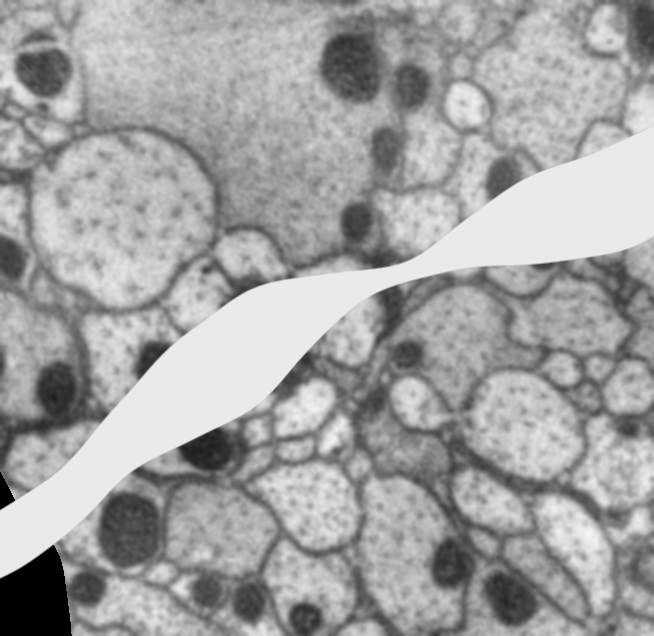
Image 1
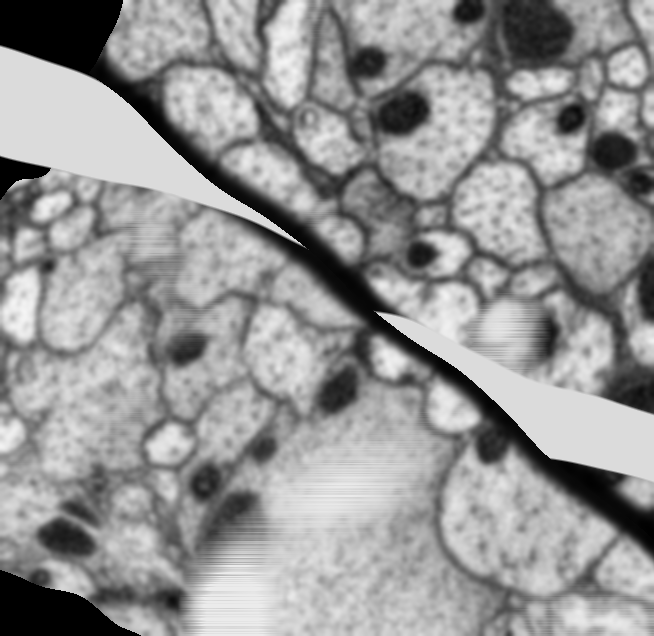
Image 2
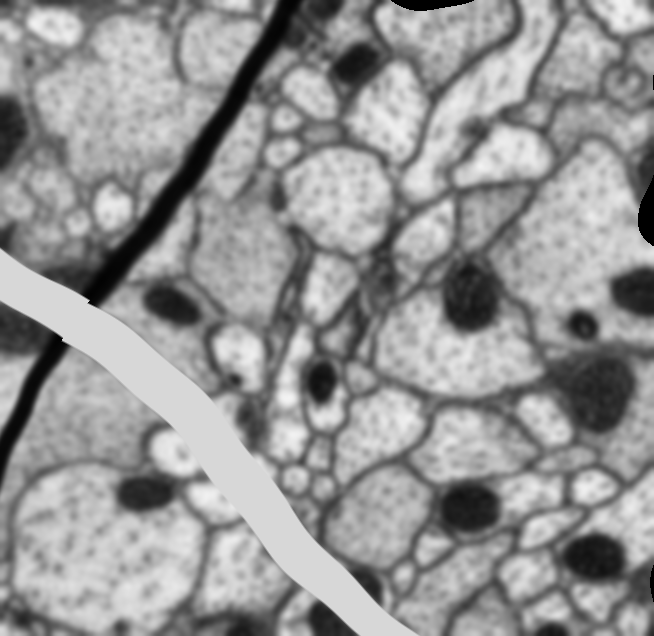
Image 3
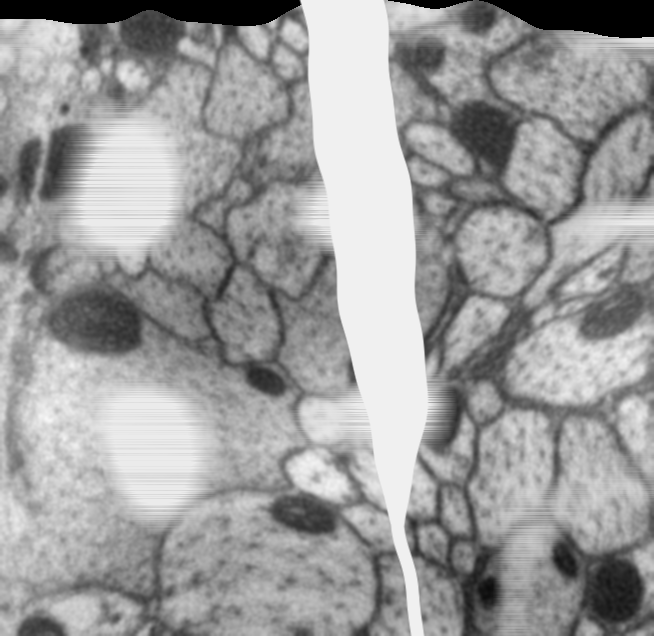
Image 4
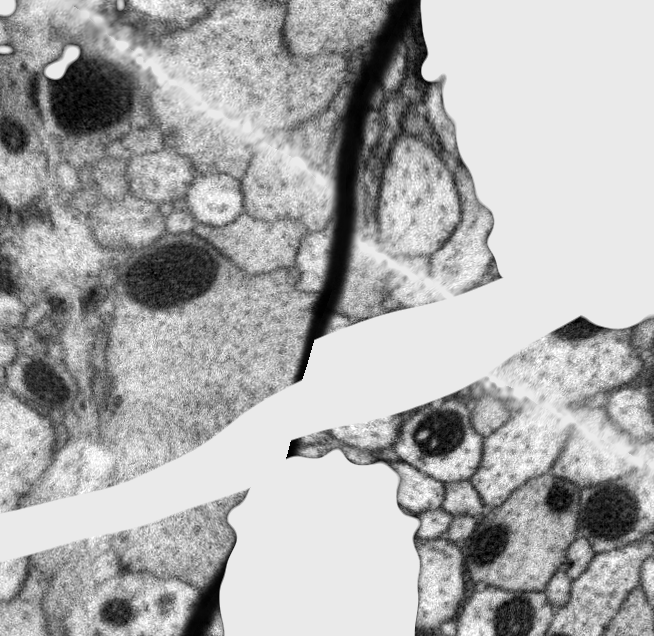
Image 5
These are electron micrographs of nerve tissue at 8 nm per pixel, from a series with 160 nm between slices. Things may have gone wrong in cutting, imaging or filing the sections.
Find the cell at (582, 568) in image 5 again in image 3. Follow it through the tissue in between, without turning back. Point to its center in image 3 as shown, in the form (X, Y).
(434, 545)

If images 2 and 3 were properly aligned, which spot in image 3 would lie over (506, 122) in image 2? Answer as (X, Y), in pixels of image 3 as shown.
(460, 405)

